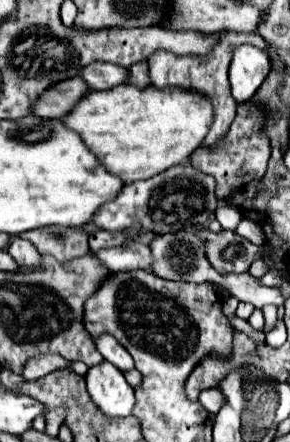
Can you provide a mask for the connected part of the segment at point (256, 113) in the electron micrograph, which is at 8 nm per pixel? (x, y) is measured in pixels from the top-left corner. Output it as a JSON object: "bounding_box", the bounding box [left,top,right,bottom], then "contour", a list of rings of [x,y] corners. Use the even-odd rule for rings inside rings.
{"bounding_box":[190,103,270,199],"contour":[[[242,103],[238,107],[238,115],[234,123],[230,125],[230,131],[222,139],[214,147],[202,147],[192,153],[190,163],[198,171],[214,175],[218,199],[226,199],[232,193],[232,189],[242,185],[242,181],[244,185],[248,185],[250,181],[260,181],[264,177],[270,159],[270,147],[266,135],[262,135],[260,131],[262,119],[264,119],[262,107],[250,107],[248,103]]]}

